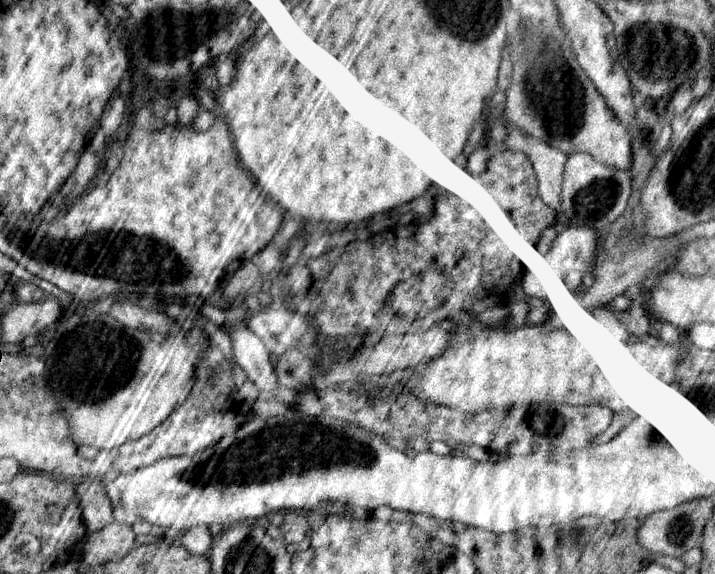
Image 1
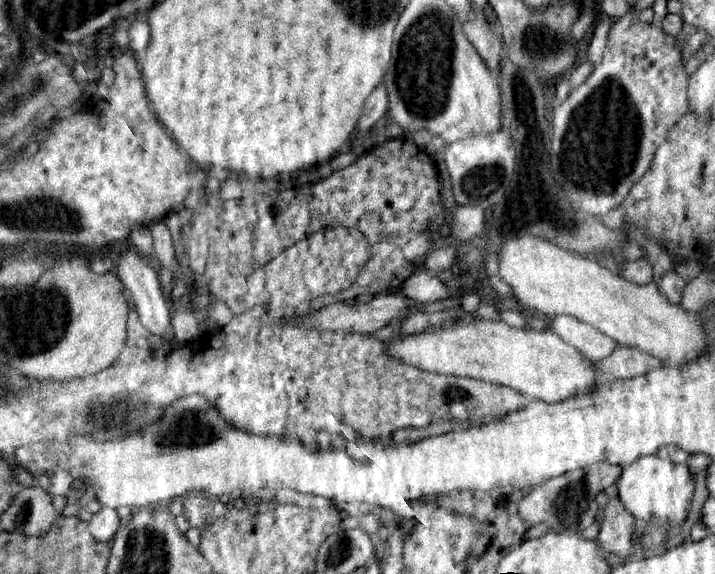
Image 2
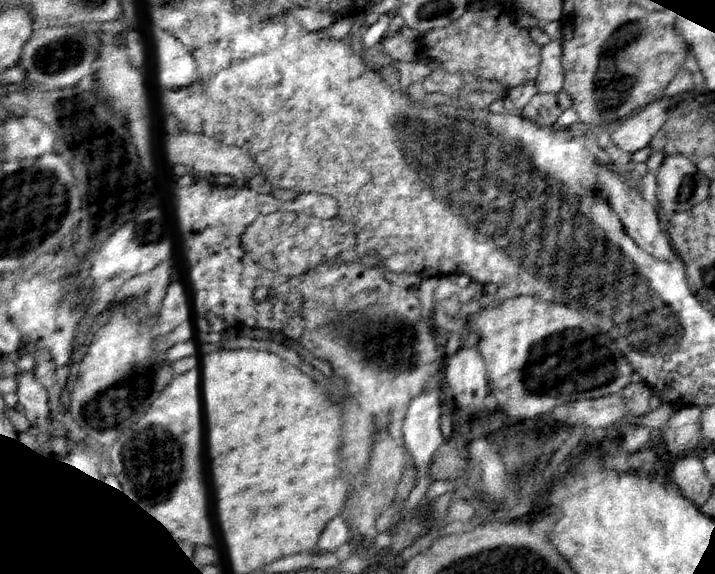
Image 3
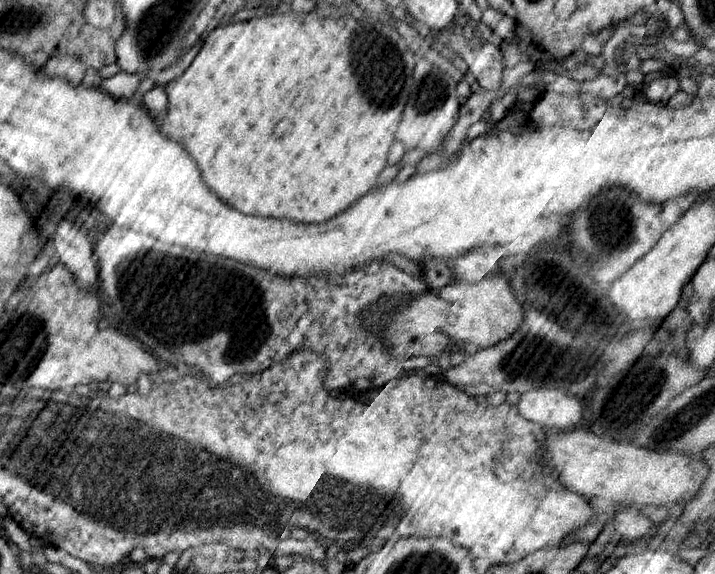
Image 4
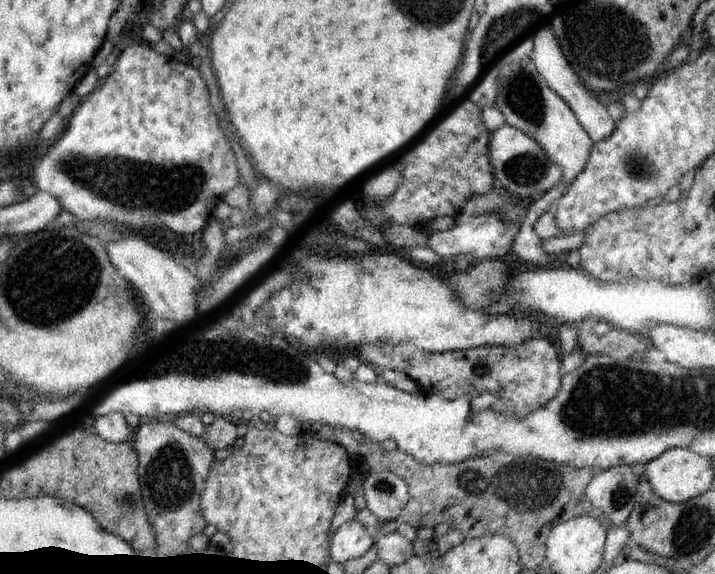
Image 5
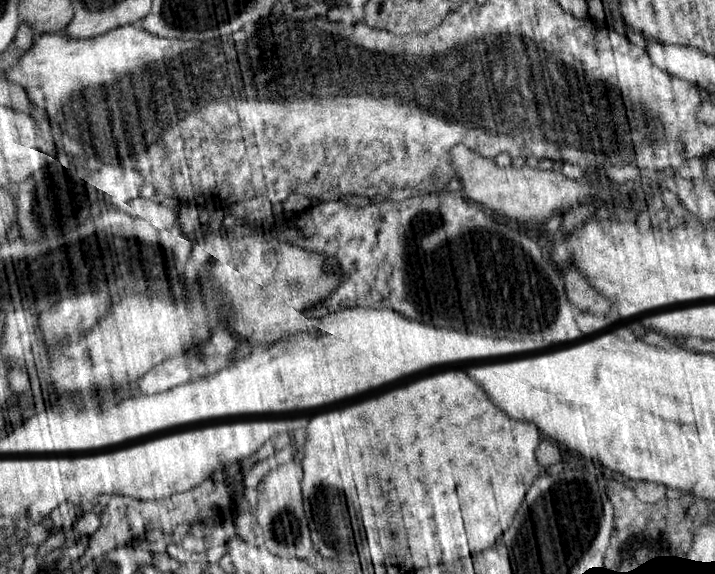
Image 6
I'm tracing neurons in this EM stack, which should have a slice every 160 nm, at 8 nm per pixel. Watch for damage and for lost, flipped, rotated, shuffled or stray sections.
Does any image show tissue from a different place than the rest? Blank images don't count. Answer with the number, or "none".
none

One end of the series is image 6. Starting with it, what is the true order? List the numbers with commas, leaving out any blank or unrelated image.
6, 4, 3, 2, 1, 5

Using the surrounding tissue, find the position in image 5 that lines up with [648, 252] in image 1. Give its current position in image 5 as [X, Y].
[589, 226]

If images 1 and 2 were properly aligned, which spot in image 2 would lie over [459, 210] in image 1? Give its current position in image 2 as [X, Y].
[357, 182]

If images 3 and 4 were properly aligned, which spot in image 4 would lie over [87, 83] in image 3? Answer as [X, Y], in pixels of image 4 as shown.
[610, 363]

